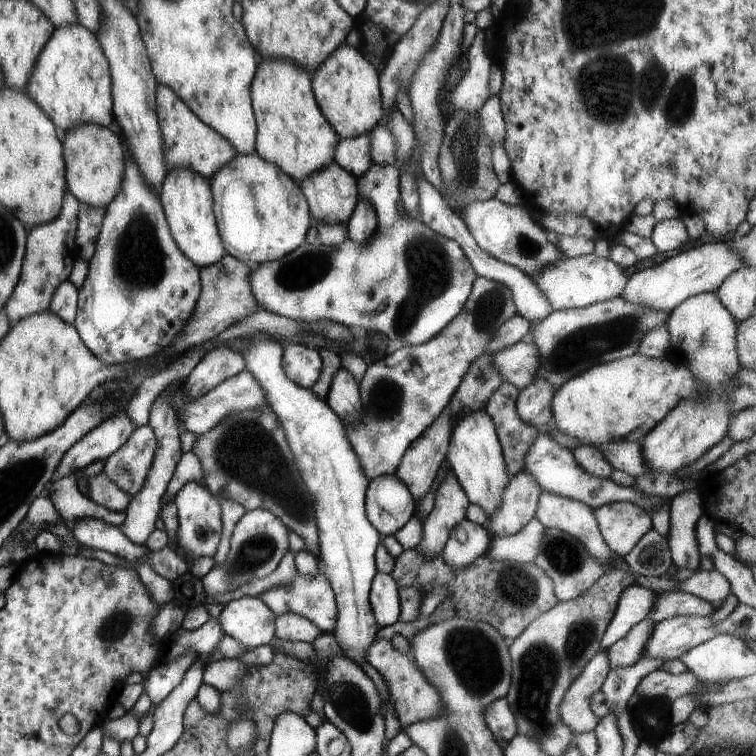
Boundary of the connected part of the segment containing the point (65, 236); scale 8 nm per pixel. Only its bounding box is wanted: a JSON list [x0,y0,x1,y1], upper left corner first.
[3,191,79,324]

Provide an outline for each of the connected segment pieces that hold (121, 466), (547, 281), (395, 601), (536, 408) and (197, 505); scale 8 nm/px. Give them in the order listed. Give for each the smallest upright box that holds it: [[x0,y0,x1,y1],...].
[[102,423,156,497],[532,253,628,309],[369,572,401,629],[515,379,555,430],[173,480,223,567]]

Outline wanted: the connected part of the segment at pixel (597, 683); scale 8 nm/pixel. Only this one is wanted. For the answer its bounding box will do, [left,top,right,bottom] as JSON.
[562,651,610,734]

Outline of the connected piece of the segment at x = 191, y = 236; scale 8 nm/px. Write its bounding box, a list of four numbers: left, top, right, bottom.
[159,169,226,270]

